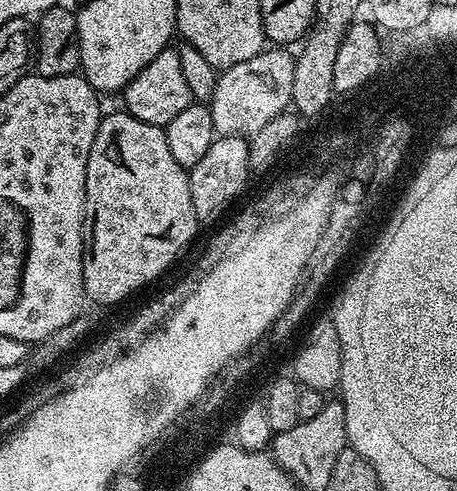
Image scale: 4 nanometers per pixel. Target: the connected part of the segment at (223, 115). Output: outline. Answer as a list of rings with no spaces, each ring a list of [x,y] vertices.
[[[265,49],[250,57],[250,61],[242,61],[242,65],[219,72],[210,106],[214,125],[220,135],[251,137],[268,121],[289,110],[296,60],[284,51],[287,50]]]

